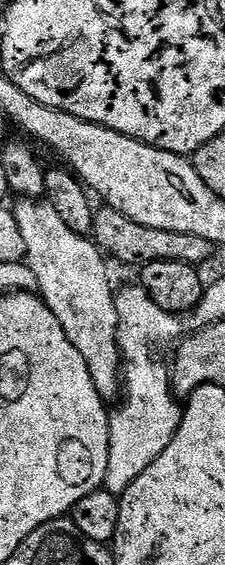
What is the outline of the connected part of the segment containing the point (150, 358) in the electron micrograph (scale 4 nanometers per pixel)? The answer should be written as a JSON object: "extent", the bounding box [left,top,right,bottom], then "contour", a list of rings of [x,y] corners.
{"extent":[103,284,186,496],"contour":[[[140,284],[124,286],[121,290],[119,287],[115,291],[115,296],[118,310],[118,344],[122,359],[122,399],[124,398],[124,403],[117,410],[113,409],[108,419],[110,460],[106,464],[103,489],[119,496],[126,492],[126,488],[130,488],[130,484],[134,484],[134,480],[138,480],[138,476],[142,476],[142,472],[146,472],[146,468],[150,468],[150,464],[154,464],[154,460],[158,460],[158,456],[162,456],[162,452],[166,452],[166,448],[172,443],[178,432],[182,406],[181,403],[176,403],[178,398],[170,381],[169,363],[167,361],[164,363],[164,353],[167,352],[168,345],[172,341],[175,343],[177,340],[183,339],[186,331],[184,331],[183,324],[180,323],[183,321],[177,315],[163,311]]]}

